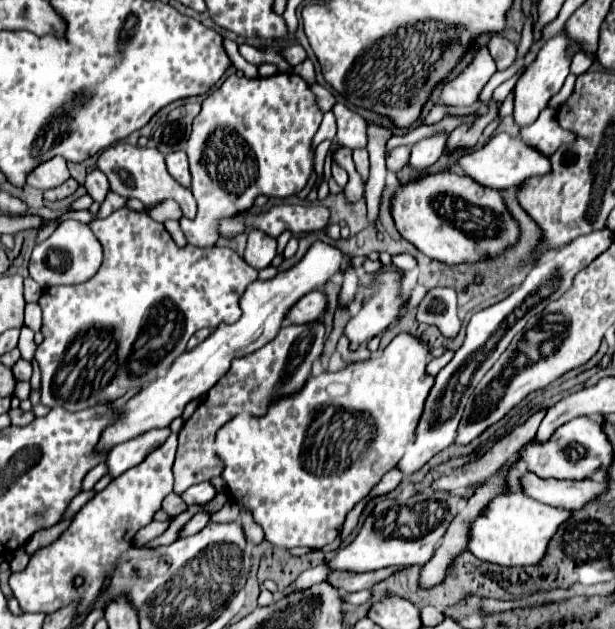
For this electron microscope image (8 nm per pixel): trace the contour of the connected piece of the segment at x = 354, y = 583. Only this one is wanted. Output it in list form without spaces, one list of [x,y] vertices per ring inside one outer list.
[[[382,568],[382,570],[374,570],[374,572],[364,572],[364,574],[354,574],[354,572],[330,572],[326,582],[330,586],[334,586],[336,590],[344,590],[344,592],[356,592],[356,590],[364,590],[364,588],[372,588],[374,584],[378,584],[380,580],[388,578],[390,574],[398,572],[402,568]]]

